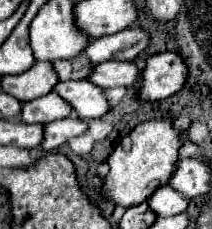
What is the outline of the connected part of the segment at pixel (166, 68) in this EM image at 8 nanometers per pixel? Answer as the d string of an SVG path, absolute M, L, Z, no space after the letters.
M162 52L148 58L142 70L142 86L138 88L140 100L162 100L176 94L186 82L188 68L178 52Z

